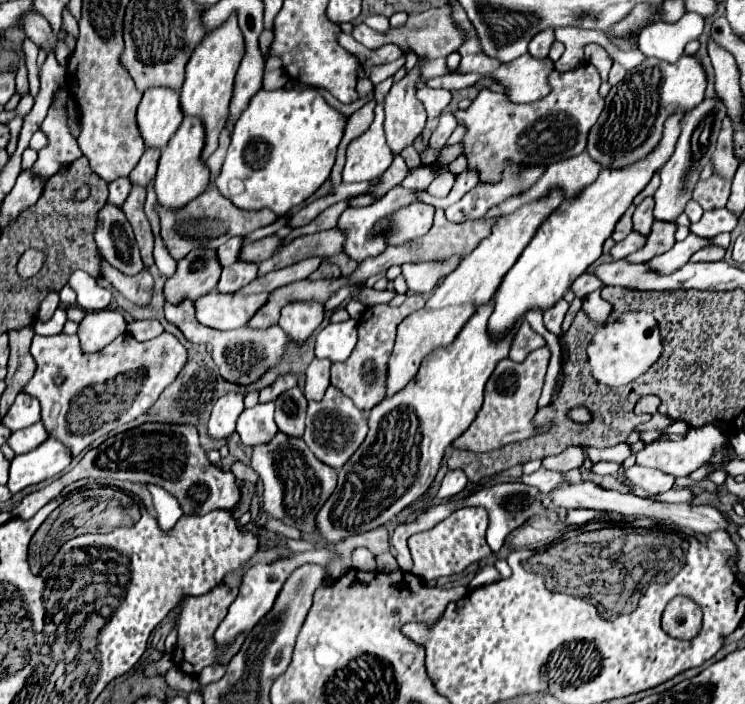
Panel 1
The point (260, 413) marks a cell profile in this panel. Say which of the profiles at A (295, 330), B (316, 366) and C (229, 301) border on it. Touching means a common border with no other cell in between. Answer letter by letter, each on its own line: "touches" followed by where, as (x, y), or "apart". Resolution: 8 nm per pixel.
A: apart
B: apart
C: apart

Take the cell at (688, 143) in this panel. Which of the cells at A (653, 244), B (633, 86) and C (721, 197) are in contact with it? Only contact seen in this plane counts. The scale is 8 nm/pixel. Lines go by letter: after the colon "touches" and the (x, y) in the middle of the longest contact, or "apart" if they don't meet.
A: touches (664, 221)
B: touches (693, 107)
C: touches (692, 189)

